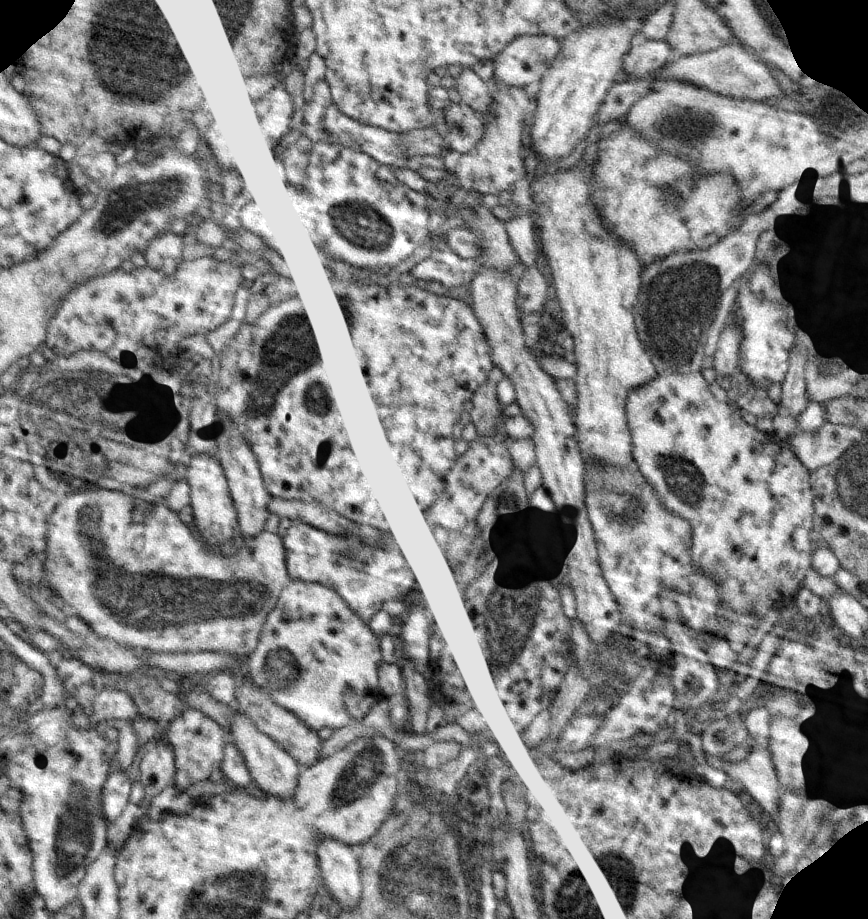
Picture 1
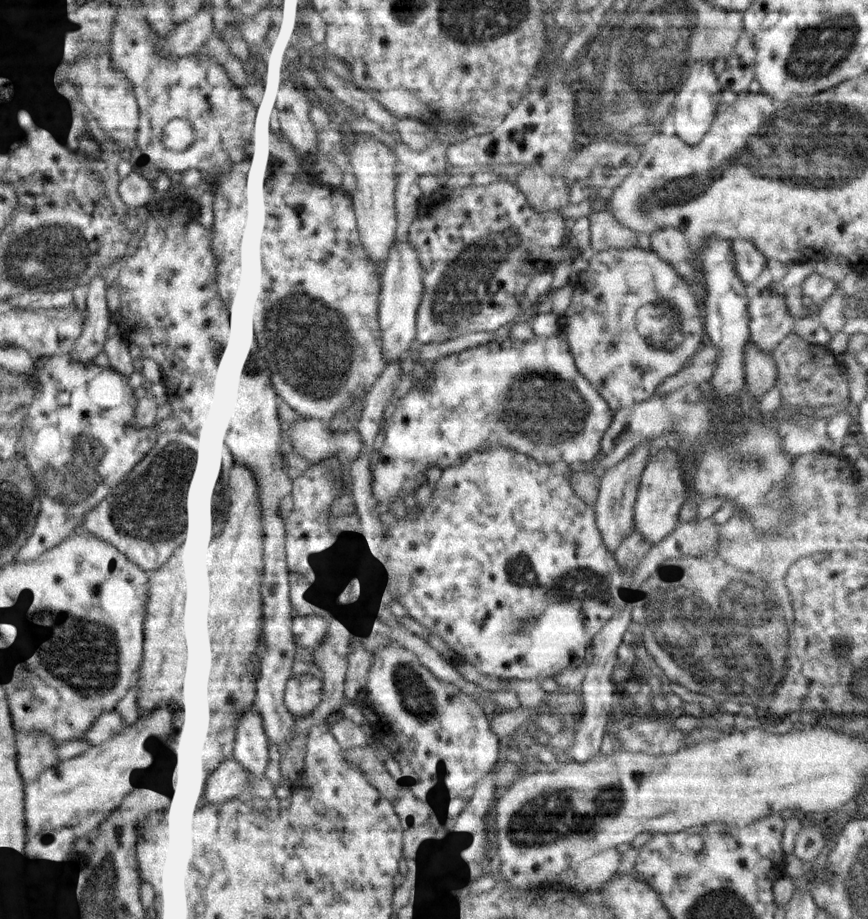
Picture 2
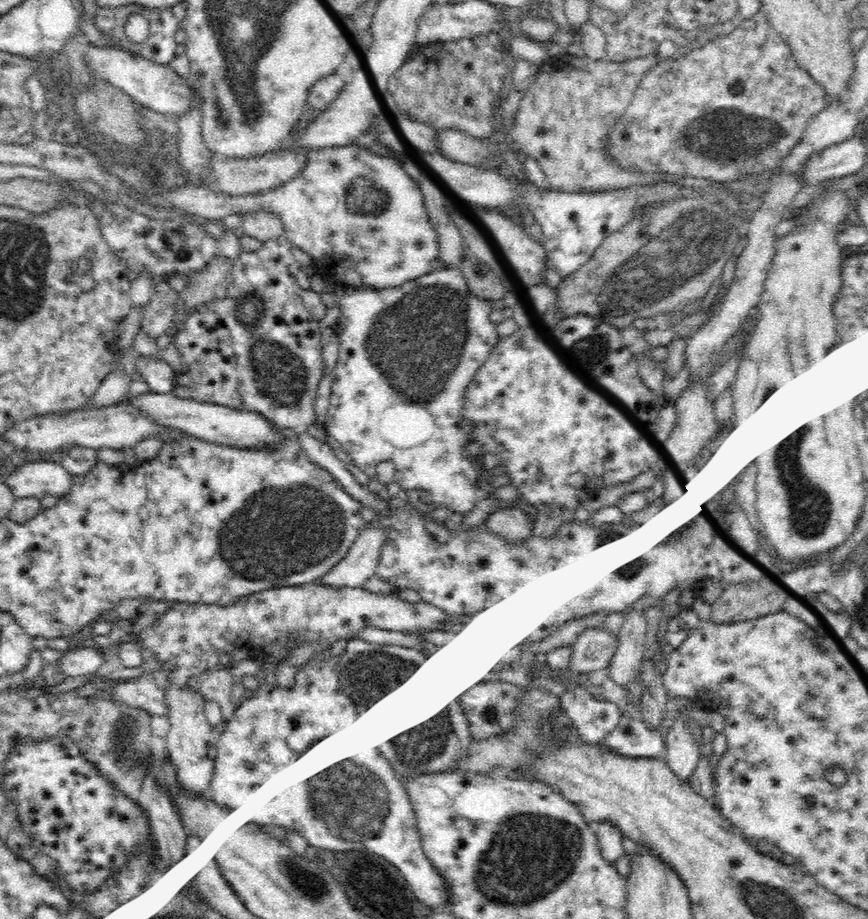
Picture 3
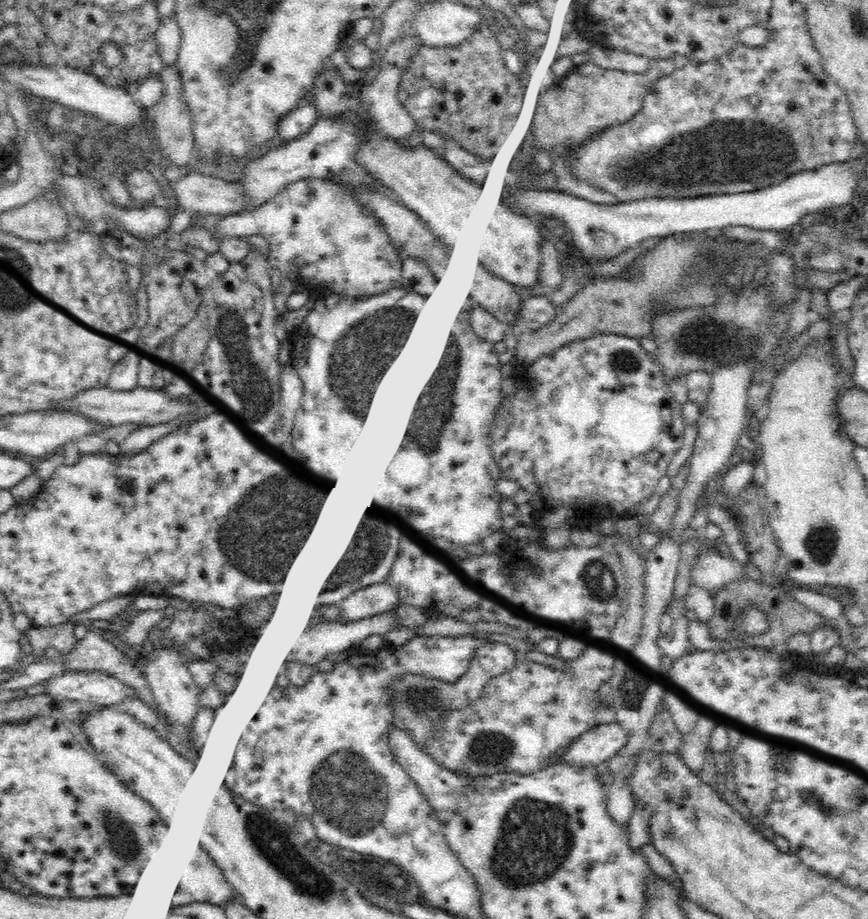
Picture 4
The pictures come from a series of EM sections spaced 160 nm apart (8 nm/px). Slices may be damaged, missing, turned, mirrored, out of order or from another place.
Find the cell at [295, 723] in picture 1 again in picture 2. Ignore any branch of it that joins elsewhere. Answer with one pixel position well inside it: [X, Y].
[670, 244]

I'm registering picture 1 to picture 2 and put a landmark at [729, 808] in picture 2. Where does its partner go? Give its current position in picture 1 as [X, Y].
[19, 270]

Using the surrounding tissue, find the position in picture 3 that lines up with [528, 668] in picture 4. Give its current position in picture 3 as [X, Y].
[526, 688]

